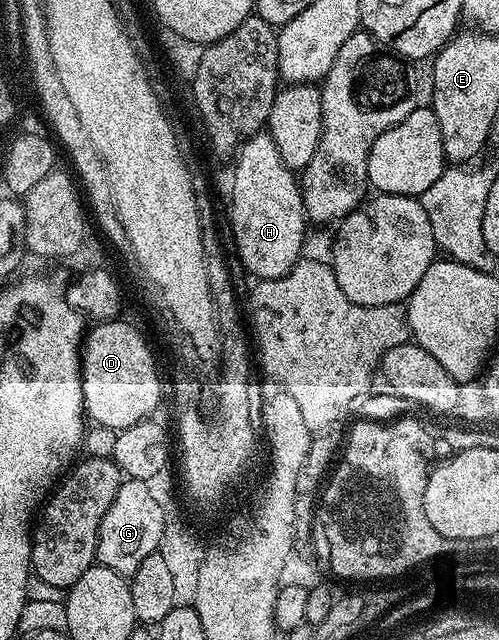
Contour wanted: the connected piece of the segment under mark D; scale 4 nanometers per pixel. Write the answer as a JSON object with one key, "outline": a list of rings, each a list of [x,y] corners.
{"outline":[[[119,318],[97,322],[83,340],[80,361],[87,418],[116,432],[149,418],[160,399],[160,379],[147,341],[130,324],[120,322]]]}

